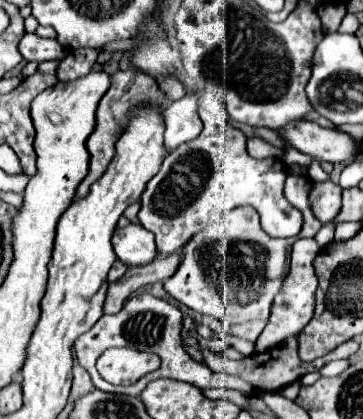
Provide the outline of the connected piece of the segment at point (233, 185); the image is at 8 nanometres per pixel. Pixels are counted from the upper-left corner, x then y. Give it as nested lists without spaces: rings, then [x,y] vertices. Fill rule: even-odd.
[[[199,110],[199,116],[203,120],[203,132],[187,142],[177,146],[163,162],[157,176],[153,176],[141,196],[141,210],[139,210],[139,222],[155,234],[155,246],[159,256],[169,256],[173,252],[181,252],[183,246],[203,230],[209,216],[219,210],[233,210],[237,206],[253,206],[263,222],[263,230],[273,238],[289,238],[297,236],[299,228],[303,224],[303,216],[297,208],[287,204],[283,196],[283,184],[287,178],[287,166],[283,160],[277,158],[265,158],[257,160],[249,156],[245,148],[245,134],[237,128],[233,128],[225,118],[217,118],[209,114],[207,110]]]

